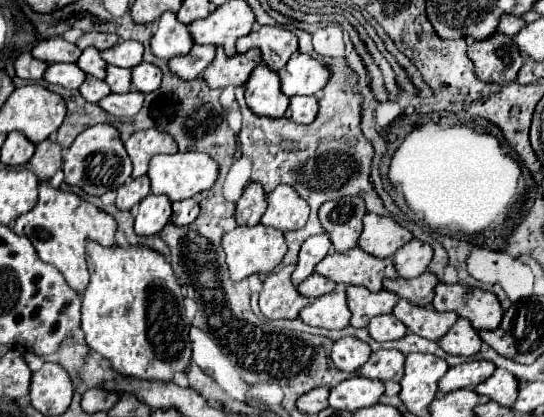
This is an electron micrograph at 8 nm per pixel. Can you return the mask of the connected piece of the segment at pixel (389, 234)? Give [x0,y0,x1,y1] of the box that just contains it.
[358,214,412,258]

